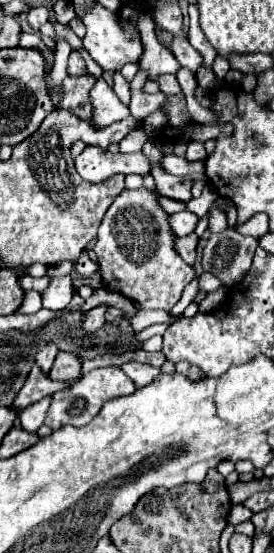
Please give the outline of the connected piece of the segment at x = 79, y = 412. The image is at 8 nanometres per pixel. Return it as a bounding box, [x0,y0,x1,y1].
[45,366,135,430]

